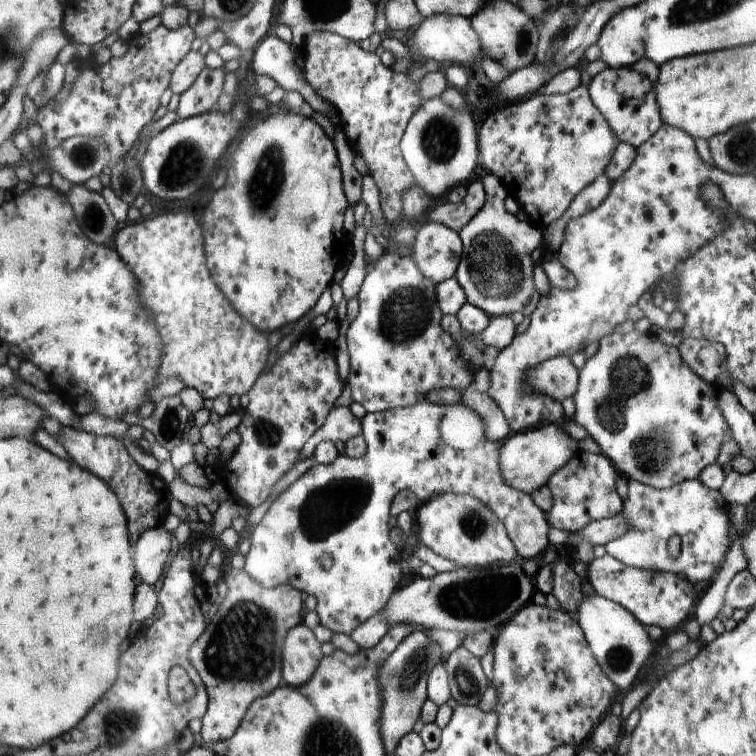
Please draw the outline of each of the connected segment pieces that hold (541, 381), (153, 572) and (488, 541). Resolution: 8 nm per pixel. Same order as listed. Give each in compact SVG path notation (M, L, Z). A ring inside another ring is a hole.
M561 354L533 366L527 372L527 386L537 394L545 394L557 402L563 402L567 396L573 398L577 374L579 372L573 368L571 358Z
M163 524L159 528L149 528L139 536L137 544L137 572L143 578L143 584L153 586L165 572L165 562L169 558L173 532Z
M437 496L419 508L415 518L421 544L431 548L441 558L455 562L457 568L489 568L499 566L501 562L511 562L517 556L517 548L513 548L509 534L505 534L505 524L501 524L489 506L473 496Z

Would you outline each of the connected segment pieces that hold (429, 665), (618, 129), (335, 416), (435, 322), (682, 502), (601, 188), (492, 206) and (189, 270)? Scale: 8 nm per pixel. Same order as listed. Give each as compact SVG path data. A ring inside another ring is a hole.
M413 632L407 640L379 666L379 686L381 686L381 736L385 750L397 754L401 740L413 732L417 720L421 720L421 710L429 700L429 674L439 664L445 662L449 652L445 652L427 632Z
M633 68L603 70L593 76L589 82L589 98L593 100L593 106L601 110L605 122L617 134L617 138L621 138L623 144L629 144L635 150L639 144L645 144L645 140L655 136L657 128L661 128L663 124L651 82L647 80L647 76L635 72Z
M333 408L331 414L329 414L329 418L325 420L325 426L323 426L321 430L317 430L317 432L305 442L305 446L303 446L301 456L299 456L297 462L311 458L311 456L315 454L317 446L319 446L321 442L325 442L325 440L329 440L329 442L333 442L333 444L335 444L337 440L341 440L343 444L347 444L351 438L355 438L355 436L359 436L359 434L365 434L365 432L363 432L363 420L355 418L353 412L351 412L351 408Z
M393 250L375 262L375 270L365 278L365 284L359 292L361 310L351 314L351 328L347 330L351 372L347 384L355 404L361 404L367 414L387 412L393 408L411 408L419 402L427 402L427 396L437 390L465 390L473 386L475 370L471 362L463 360L459 340L443 330L445 314L441 312L441 302L437 298L437 284L429 280L413 256L401 256Z
M627 480L627 498L621 506L621 518L627 524L627 532L605 544L605 556L615 558L629 568L677 574L689 582L703 582L711 578L711 572L725 560L727 506L729 502L719 490L711 490L699 480L685 480L665 490ZM671 536L681 538L677 556L667 554L667 540Z
M607 174L597 176L597 180L593 180L593 184L589 184L589 188L583 188L581 194L573 200L573 204L569 204L569 210L565 212L565 216L561 216L561 220L557 224L547 228L547 232L545 232L547 250L557 254L557 248L561 244L563 226L567 224L567 220L593 212L595 208L601 208L601 204L605 204L605 200L609 198L609 192L613 192L613 182L607 178Z
M487 172L485 178L481 178L487 190L487 204L483 206L483 210L461 230L461 240L465 242L465 256L461 258L461 268L457 270L457 282L461 284L461 288L465 290L469 304L481 308L487 312L489 318L499 318L499 316L513 316L515 312L523 314L523 316L531 316L537 302L539 302L539 294L533 290L535 286L531 286L531 258L529 252L533 248L537 248L541 244L541 232L533 226L529 226L529 222L519 222L515 220L515 216L507 214L503 208L503 200L507 196L507 190L503 188L501 180L493 174Z
M165 214L165 216L157 216L157 218L149 218L149 220L143 220L139 224L131 224L127 222L125 226L119 228L117 236L115 236L115 250L123 256L125 264L129 264L129 268L133 268L133 272L137 274L139 282L143 284L141 286L141 298L145 302L145 308L149 308L149 312L153 314L155 322L157 322L157 330L161 334L161 340L163 340L163 364L161 364L161 372L159 372L159 378L157 378L157 384L165 384L167 380L171 378L177 378L181 380L187 388L195 388L203 394L205 400L217 400L219 396L241 396L241 400L245 400L249 396L249 392L253 392L253 386L257 384L257 380L261 380L261 376L265 374L265 366L267 366L267 360L269 360L269 334L257 330L249 320L245 320L235 308L233 304L227 300L227 296L221 292L221 288L217 286L217 282L213 280L209 268L207 268L207 258L205 258L205 248L203 248L203 230L201 226L197 224L195 216L191 214Z

